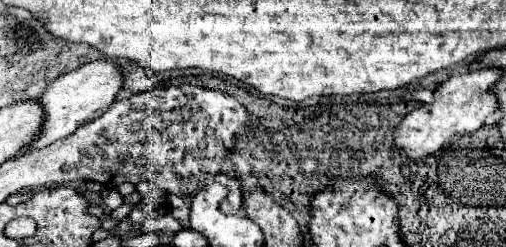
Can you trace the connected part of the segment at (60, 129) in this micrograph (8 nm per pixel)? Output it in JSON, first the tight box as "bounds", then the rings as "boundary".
{"bounds":[28,59,124,151],"boundary":[[[106,59],[90,61],[90,63],[82,65],[80,69],[58,77],[54,83],[50,83],[50,87],[40,97],[40,103],[46,111],[46,123],[44,123],[42,135],[28,149],[32,151],[32,149],[40,149],[44,145],[50,145],[56,139],[68,137],[70,133],[74,133],[84,123],[90,123],[90,121],[98,119],[116,101],[122,85],[124,85],[124,73],[110,59],[108,61]]]}

